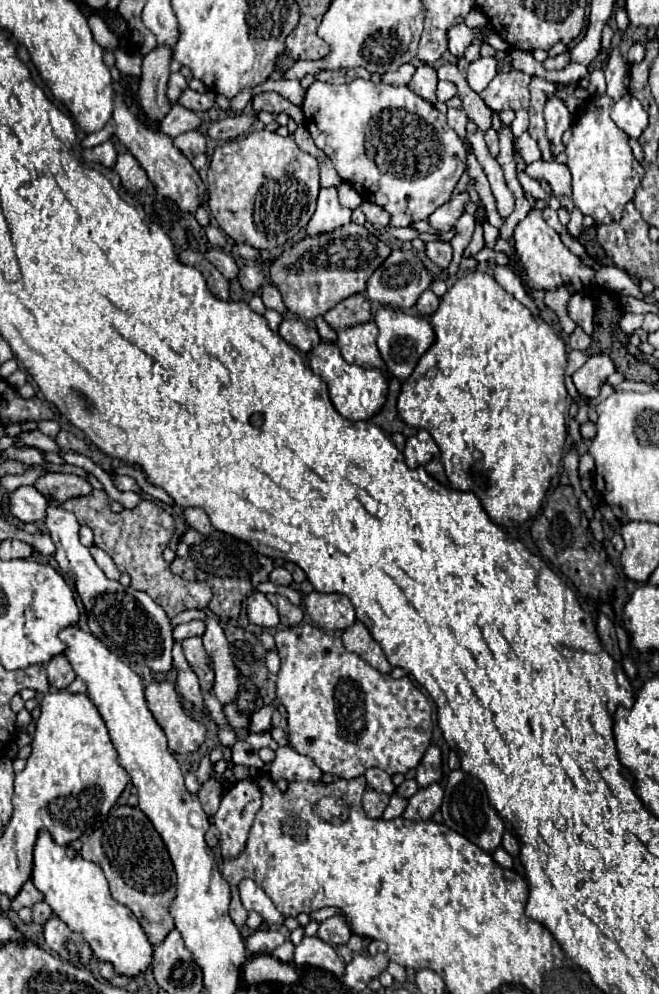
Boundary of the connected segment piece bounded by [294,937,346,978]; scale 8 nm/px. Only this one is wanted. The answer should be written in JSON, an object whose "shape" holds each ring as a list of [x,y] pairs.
{"shape":[[[304,937],[296,949],[294,949],[294,963],[298,965],[312,965],[320,967],[337,978],[341,978],[345,971],[346,964],[342,961],[334,947],[324,943],[318,937]]]}

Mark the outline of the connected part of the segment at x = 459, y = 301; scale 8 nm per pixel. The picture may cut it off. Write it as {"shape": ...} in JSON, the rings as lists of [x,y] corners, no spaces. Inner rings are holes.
{"shape":[[[474,271],[474,273],[468,273],[462,279],[458,279],[454,283],[454,287],[450,287],[448,293],[440,299],[440,307],[430,317],[430,323],[434,327],[436,341],[420,357],[420,361],[418,361],[416,369],[412,371],[412,375],[402,383],[402,391],[400,391],[400,397],[398,397],[398,413],[400,413],[404,423],[408,423],[410,427],[426,429],[434,437],[436,445],[440,447],[442,465],[444,465],[444,471],[446,471],[446,477],[448,477],[452,489],[472,491],[482,501],[488,517],[496,525],[502,525],[502,527],[522,525],[530,517],[534,517],[538,513],[538,509],[542,507],[542,499],[546,495],[550,479],[558,471],[560,461],[562,461],[562,449],[564,449],[564,443],[566,443],[566,415],[568,415],[568,407],[570,407],[568,391],[566,391],[566,385],[564,385],[566,345],[546,321],[542,321],[540,317],[534,317],[520,301],[516,301],[510,293],[506,293],[496,283],[494,277],[490,277],[488,273],[482,273],[482,271]],[[476,451],[480,453],[480,459],[476,459],[476,455],[474,455]]]}

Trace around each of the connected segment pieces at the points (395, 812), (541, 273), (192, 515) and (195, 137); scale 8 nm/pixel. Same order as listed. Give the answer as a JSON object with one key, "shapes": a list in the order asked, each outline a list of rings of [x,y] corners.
{"shapes":[[[[392,795],[388,807],[386,807],[384,813],[382,813],[382,819],[384,819],[384,821],[390,821],[390,819],[400,817],[402,811],[404,811],[404,807],[406,807],[406,799],[404,799],[404,797],[398,797],[398,795]]],[[[532,209],[526,219],[522,219],[516,229],[514,229],[514,239],[516,239],[516,253],[520,257],[520,265],[524,267],[528,275],[528,285],[532,289],[540,291],[554,291],[562,285],[572,285],[576,291],[584,291],[594,283],[594,269],[584,265],[580,257],[572,255],[564,243],[560,241],[560,235],[542,219],[540,209]]],[[[184,509],[184,517],[186,517],[186,523],[192,527],[192,529],[196,529],[196,531],[200,531],[200,533],[212,533],[214,531],[214,527],[212,527],[212,523],[210,523],[210,517],[206,515],[206,511],[204,509]]],[[[190,131],[190,133],[182,133],[174,139],[174,145],[188,157],[194,159],[196,155],[206,151],[206,137],[200,135],[198,131]]]]}

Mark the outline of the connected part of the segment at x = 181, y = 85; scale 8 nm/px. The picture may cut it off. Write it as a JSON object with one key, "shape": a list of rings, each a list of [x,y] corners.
{"shape":[[[172,73],[170,75],[170,81],[168,81],[168,91],[166,91],[166,97],[172,105],[178,103],[180,99],[180,93],[186,89],[186,79],[182,77],[181,73]]]}

